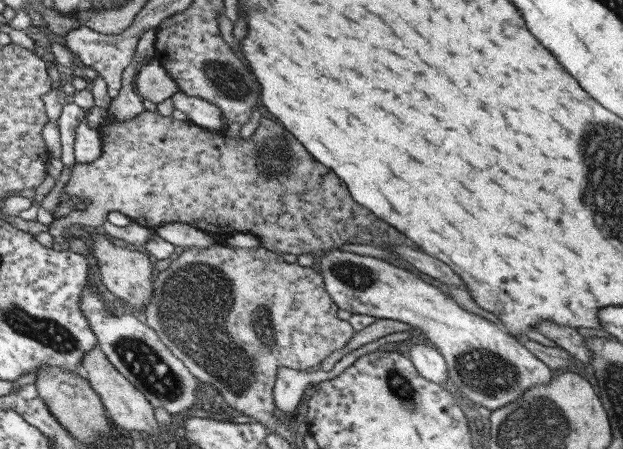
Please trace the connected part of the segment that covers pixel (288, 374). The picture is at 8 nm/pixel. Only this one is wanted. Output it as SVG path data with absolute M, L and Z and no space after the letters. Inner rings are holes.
M413 330L391 333L376 341L366 343L343 355L330 371L327 372L319 369L309 373L306 371L287 369L287 367L277 367L277 373L275 373L275 381L271 392L273 405L288 417L297 407L299 399L301 399L301 395L303 395L303 390L308 383L318 383L319 381L325 381L325 379L332 379L350 366L358 357L377 350L378 346L388 342L409 341L410 337L411 341L417 338Z

